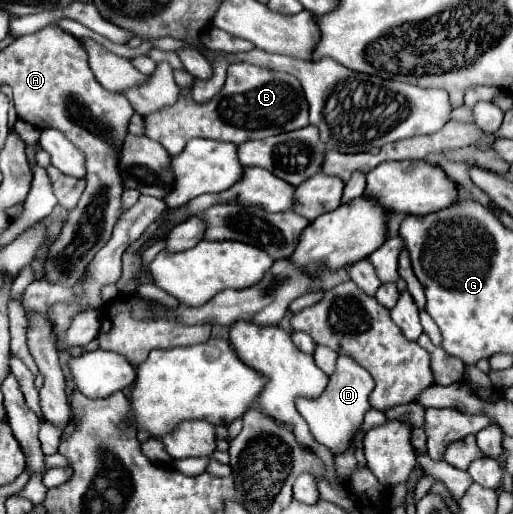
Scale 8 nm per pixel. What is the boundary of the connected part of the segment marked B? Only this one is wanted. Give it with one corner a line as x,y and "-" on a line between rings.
235,63
227,69
225,87
209,103
195,103
189,95
189,89
183,89
177,105
145,117
145,135
161,143
169,155
177,155
185,143
195,137
239,145
249,139
265,139
301,129
309,125
307,115
309,107
297,77
251,63

